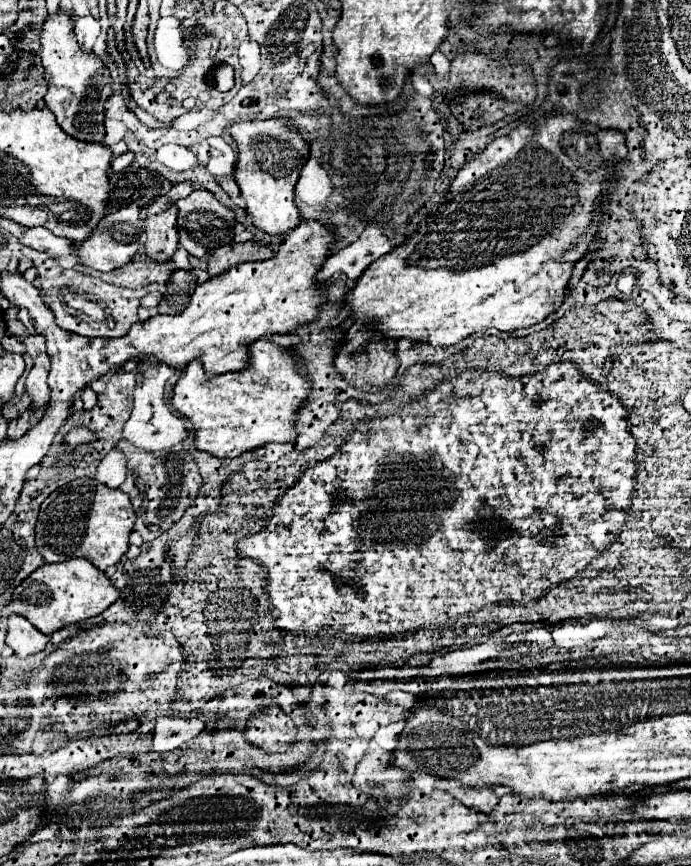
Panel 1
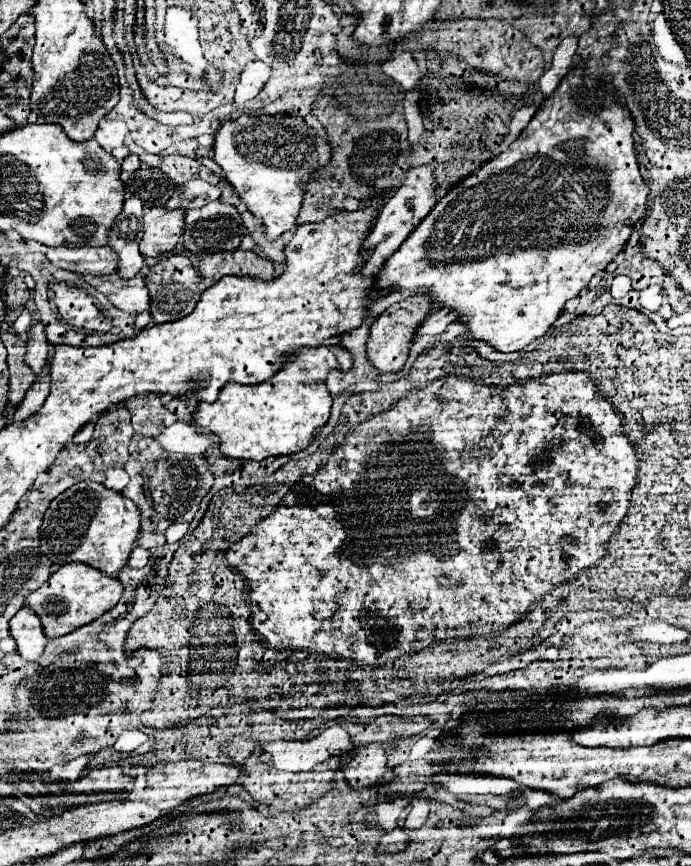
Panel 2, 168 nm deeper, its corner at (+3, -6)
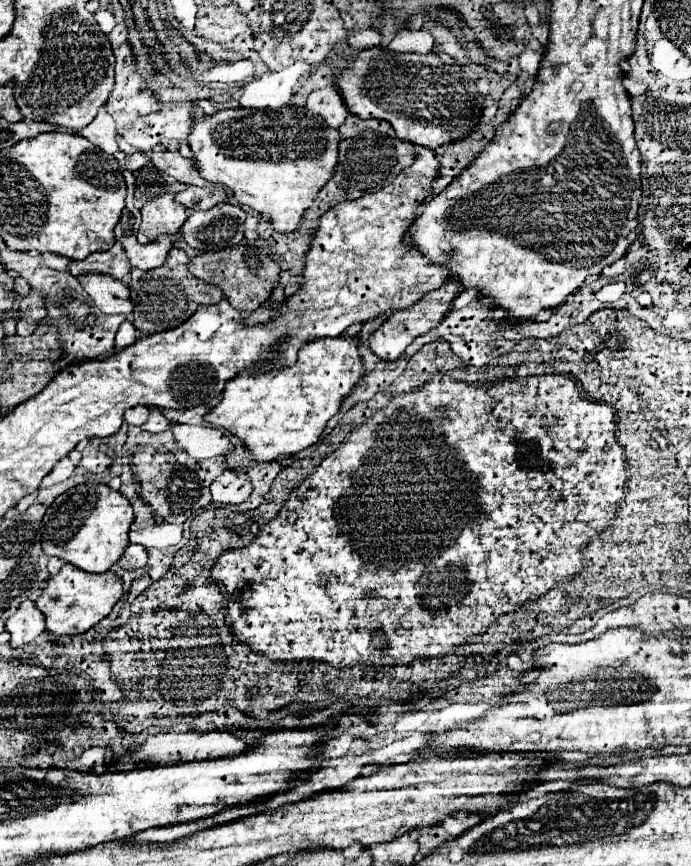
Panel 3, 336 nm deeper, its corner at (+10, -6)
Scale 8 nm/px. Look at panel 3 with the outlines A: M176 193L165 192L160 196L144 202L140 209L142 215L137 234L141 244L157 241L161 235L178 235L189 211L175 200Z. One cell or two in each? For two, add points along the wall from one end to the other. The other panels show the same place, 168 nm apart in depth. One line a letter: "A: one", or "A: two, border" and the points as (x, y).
A: one

